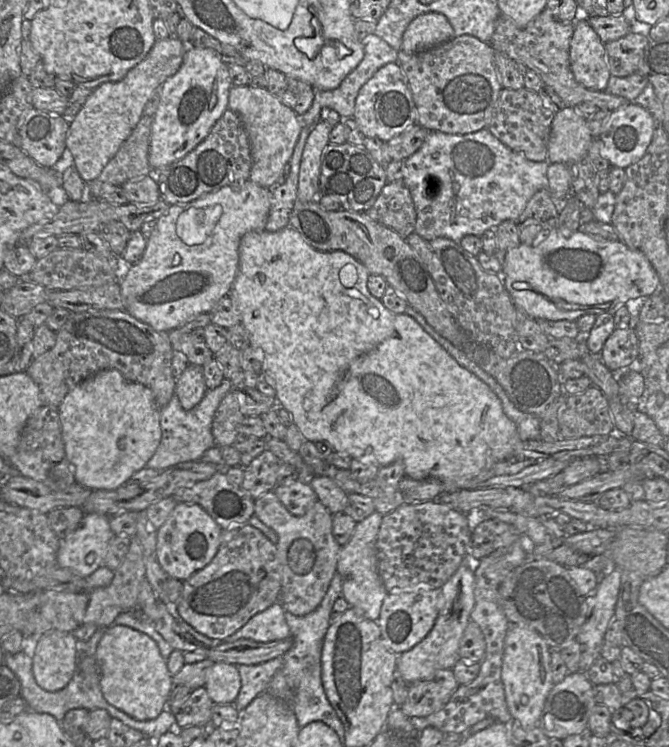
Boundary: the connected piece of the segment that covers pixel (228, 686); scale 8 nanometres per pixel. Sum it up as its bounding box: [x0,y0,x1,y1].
[205,662,241,704]

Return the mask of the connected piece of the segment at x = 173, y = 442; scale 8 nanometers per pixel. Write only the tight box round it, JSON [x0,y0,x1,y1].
[145,378,233,470]

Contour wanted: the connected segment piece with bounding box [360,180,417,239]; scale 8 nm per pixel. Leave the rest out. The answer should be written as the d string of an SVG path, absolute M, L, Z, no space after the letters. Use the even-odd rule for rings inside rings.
M402 180L387 183L374 205L369 210L360 213L366 213L368 217L396 231L404 239L415 230L417 217L415 206L410 191Z

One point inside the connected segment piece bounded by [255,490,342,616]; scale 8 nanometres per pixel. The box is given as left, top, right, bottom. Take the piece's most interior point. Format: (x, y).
(308, 552)

